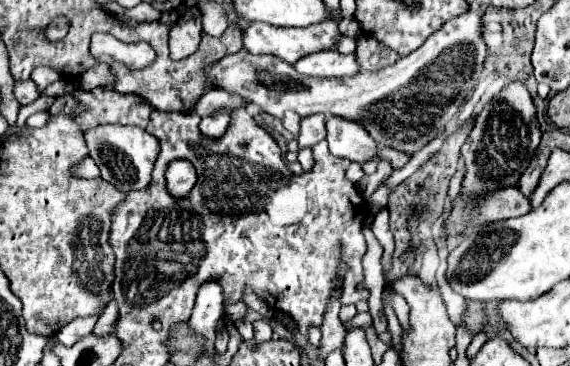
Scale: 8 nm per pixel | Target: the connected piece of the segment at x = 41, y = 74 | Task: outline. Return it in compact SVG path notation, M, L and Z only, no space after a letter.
M38 68L38 70L32 72L30 78L34 80L38 92L42 92L48 84L52 84L52 82L56 82L56 80L62 80L62 76L60 76L56 70L50 70L50 68Z

